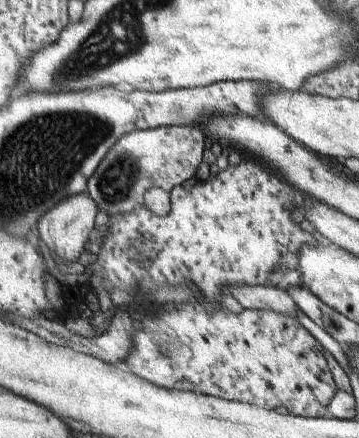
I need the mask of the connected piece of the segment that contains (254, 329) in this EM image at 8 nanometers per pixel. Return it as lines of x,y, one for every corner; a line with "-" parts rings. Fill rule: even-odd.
195,299
182,302
177,306
175,311
166,311
166,307
161,309
161,315
155,318
145,318
142,322
143,331
137,329
134,337
134,347
125,361
125,368
138,374
139,377
146,378
147,381
153,382
155,385
167,388
168,390
181,390
183,392
193,392
196,394
203,394
221,398
224,400
233,400
234,402
241,402
246,404
253,404
268,410
274,410
278,405
285,407
289,414
294,416
301,416
306,418
331,418
332,413
329,413
328,407
331,398
338,392
333,374
327,364
327,359
323,355
323,347
320,343
315,341
315,338
299,324
297,318
287,316
285,314
278,314
271,310
245,310
242,313
235,315
227,311
220,305
215,306
203,300

